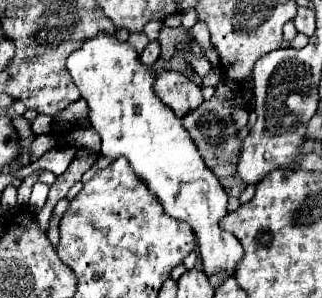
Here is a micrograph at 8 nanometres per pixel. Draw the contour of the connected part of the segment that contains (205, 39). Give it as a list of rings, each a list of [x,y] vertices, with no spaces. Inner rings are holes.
[[[199,21],[199,23],[191,29],[191,35],[199,46],[203,48],[202,51],[204,53],[211,47],[209,29],[207,29],[207,25],[205,25],[203,21]]]

